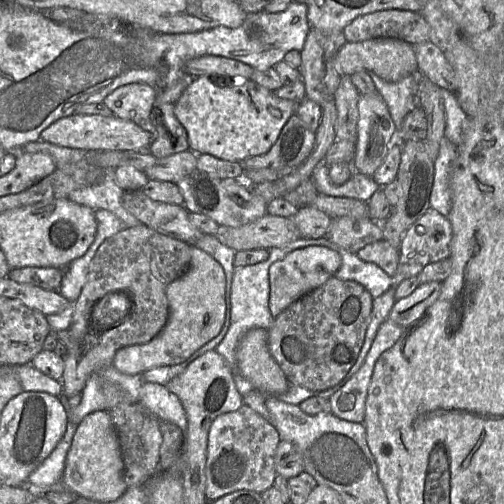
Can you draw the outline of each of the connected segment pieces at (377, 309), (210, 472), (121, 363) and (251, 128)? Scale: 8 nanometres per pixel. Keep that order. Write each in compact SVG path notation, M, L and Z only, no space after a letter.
M395 287L390 288L387 292L385 292L382 296L374 298L373 307L371 313L371 320L367 327L365 338L363 345L361 347L359 356L347 374L347 376L353 376L363 365L365 358L373 340L376 336L379 326L388 319L391 309L393 308L393 304L395 303L394 299L394 290Z
M247 405L216 417L208 433L205 468L207 501L215 501L238 490L260 494L272 487L277 475L274 457L279 442L277 429Z
M192 246L189 269L166 289L169 304L166 326L146 344L119 349L113 360L114 367L121 373L135 375L143 374L152 368L186 361L220 333L225 322L225 289L226 276L221 264L200 248Z
M201 75L192 79L176 101L174 113L186 130L189 149L194 153L242 163L271 149L288 119L296 113L297 105L251 79Z

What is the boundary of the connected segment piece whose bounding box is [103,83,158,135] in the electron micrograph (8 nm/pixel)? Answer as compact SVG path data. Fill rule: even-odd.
M129 83L120 86L105 97L103 103L114 115L130 120L154 135L151 112L158 92L145 83Z

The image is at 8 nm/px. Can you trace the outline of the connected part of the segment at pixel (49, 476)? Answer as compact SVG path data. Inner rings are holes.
M68 420L62 439L41 463L41 465L29 476L27 489L36 496L42 496L47 492L70 491L63 483L65 460L77 426Z

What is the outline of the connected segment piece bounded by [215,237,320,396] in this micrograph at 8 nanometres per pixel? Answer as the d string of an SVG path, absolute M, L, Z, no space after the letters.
M300 237L297 240L286 245L270 249L269 252L271 253L272 257L264 262L255 265L235 268L231 288L230 327L224 339L220 342L215 350L225 359L226 363L230 367L236 387L242 396L252 390L253 386L247 379L245 379L241 375L238 369L236 353L240 341L243 336L253 328L262 328L269 330L275 320L269 309L269 268L273 263L284 259L288 254L297 249L305 248L306 246L316 246L319 243L319 240L320 238L312 239Z

